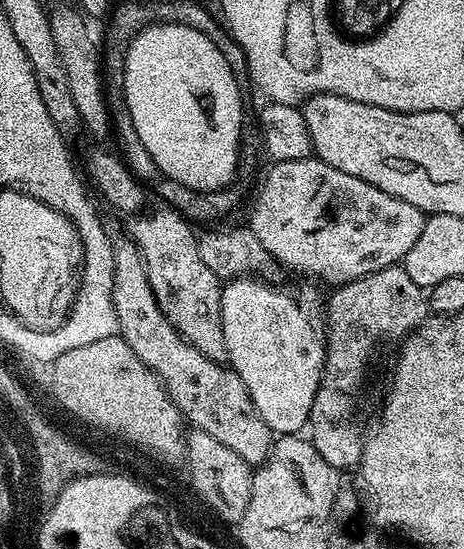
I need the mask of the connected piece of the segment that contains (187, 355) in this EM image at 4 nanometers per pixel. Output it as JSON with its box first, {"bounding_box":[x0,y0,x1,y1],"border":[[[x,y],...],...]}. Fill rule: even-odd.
{"bounding_box":[112,234,275,469],"border":[[[128,234],[112,236],[115,251],[115,289],[113,300],[117,306],[117,330],[131,345],[135,357],[143,361],[161,378],[171,401],[181,411],[186,424],[203,433],[211,433],[215,441],[227,445],[231,453],[239,453],[250,468],[256,469],[273,453],[275,432],[259,417],[251,401],[251,393],[243,385],[236,371],[225,363],[208,359],[195,345],[191,345],[163,317],[147,281],[147,271],[139,249]]]}

